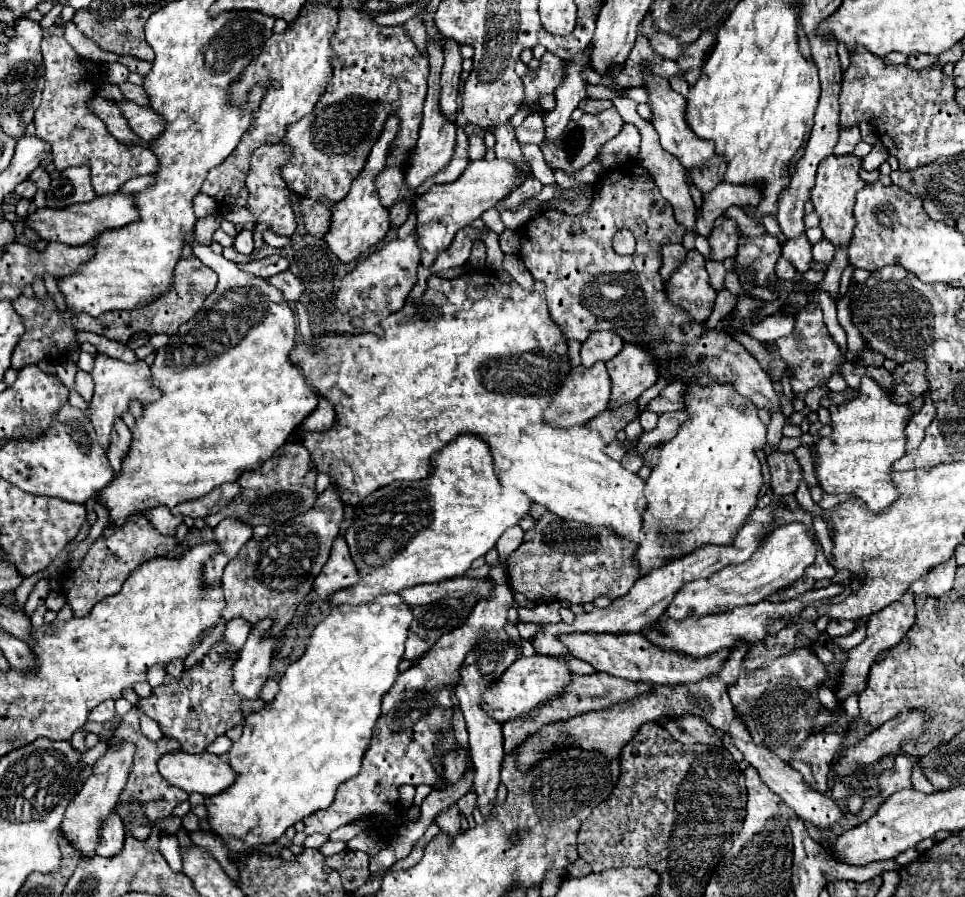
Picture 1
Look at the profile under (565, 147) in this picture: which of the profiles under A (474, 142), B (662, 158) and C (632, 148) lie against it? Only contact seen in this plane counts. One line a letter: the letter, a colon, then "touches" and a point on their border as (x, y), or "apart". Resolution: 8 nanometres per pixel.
A: apart
B: touches (619, 113)
C: touches (609, 140)

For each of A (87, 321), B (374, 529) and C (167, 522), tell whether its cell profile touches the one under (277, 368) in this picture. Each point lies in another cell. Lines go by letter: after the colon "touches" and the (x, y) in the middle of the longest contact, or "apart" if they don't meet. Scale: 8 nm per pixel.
A: touches (206, 297)
B: apart
C: touches (156, 506)

